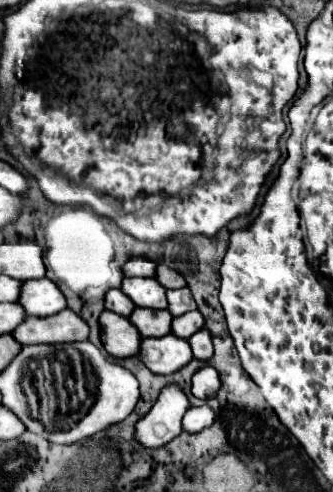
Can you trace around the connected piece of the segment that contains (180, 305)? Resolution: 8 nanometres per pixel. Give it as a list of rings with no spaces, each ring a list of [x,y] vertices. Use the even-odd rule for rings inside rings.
[[[187,287],[167,291],[167,301],[169,301],[169,309],[171,309],[171,315],[173,315],[173,317],[197,309],[195,299],[191,297],[191,289],[187,289]]]

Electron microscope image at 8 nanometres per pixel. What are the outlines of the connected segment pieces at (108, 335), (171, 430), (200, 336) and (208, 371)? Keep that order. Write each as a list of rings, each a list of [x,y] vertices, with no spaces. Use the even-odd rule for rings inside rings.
[[[103,311],[99,317],[101,323],[101,341],[107,349],[109,355],[113,357],[131,357],[139,353],[139,345],[141,345],[141,337],[135,329],[135,325],[131,325],[131,321],[127,317],[119,317],[117,313],[111,311]]]
[[[179,383],[165,385],[151,411],[137,423],[137,441],[145,447],[161,447],[175,439],[183,427],[181,419],[189,407],[189,399]]]
[[[201,329],[199,333],[191,335],[189,343],[193,349],[193,357],[197,357],[201,361],[209,361],[213,357],[213,339],[207,329]]]
[[[205,365],[199,371],[195,371],[191,393],[195,397],[199,397],[199,399],[209,399],[219,391],[219,385],[221,385],[219,371],[215,367],[211,367],[211,365]]]

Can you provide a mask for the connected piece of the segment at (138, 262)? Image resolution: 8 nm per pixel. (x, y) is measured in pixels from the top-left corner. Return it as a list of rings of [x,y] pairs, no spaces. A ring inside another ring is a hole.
[[[131,257],[123,265],[123,273],[125,273],[125,277],[153,277],[155,267],[157,267],[155,261],[147,259],[147,257]]]

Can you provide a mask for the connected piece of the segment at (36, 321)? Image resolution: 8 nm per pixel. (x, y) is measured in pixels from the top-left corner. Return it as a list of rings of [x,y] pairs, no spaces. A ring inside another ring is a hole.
[[[63,309],[51,317],[27,317],[13,335],[21,345],[73,343],[89,339],[89,325],[75,311]]]

